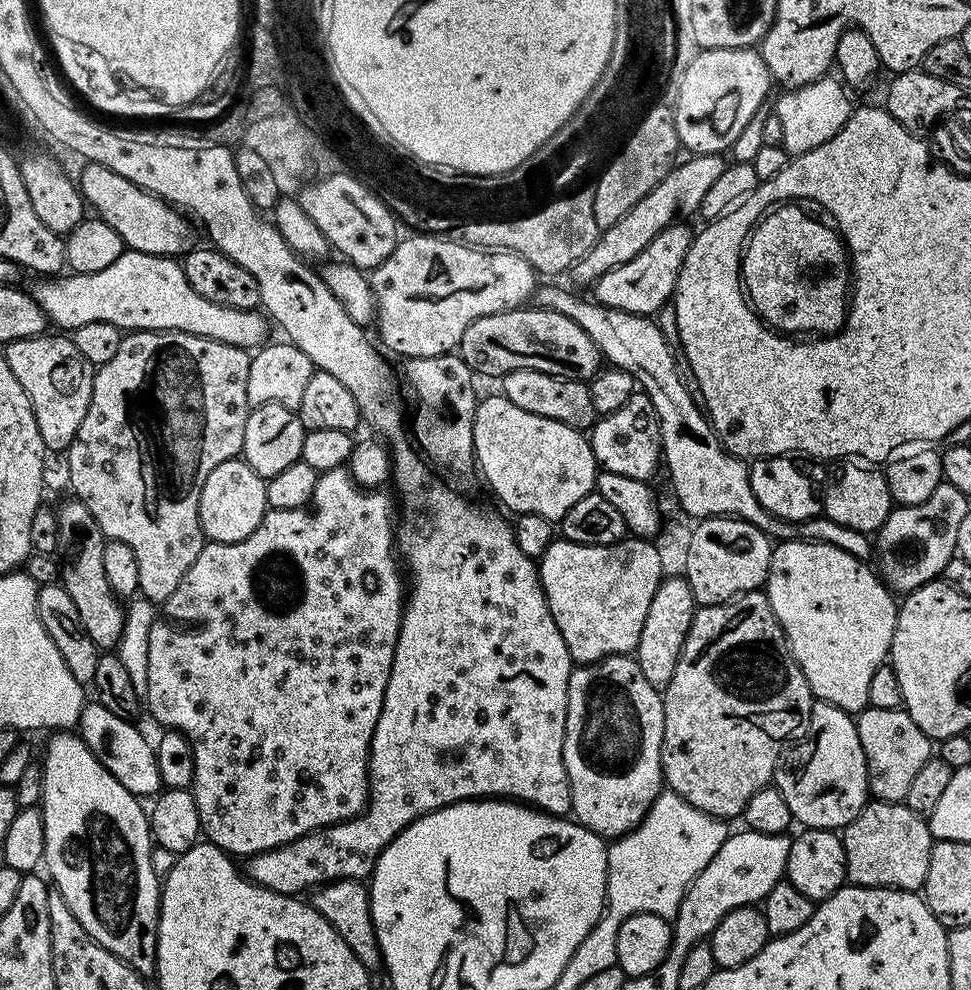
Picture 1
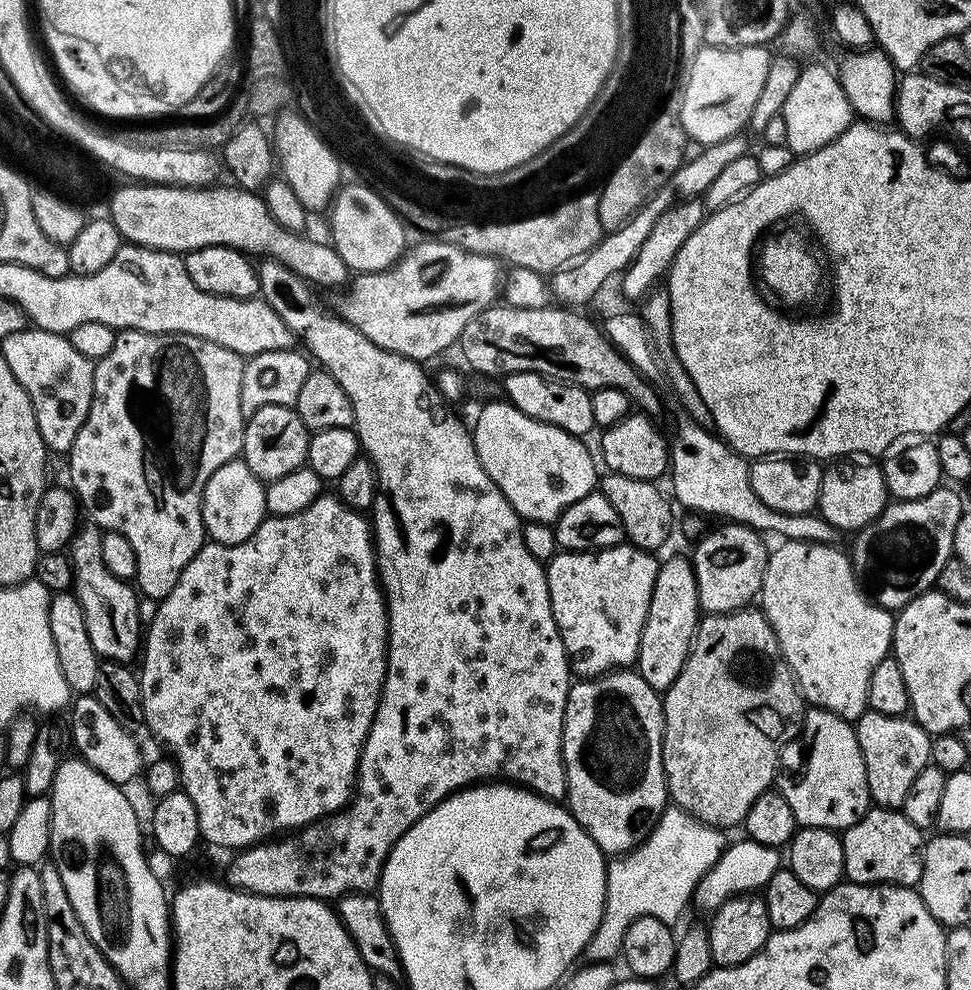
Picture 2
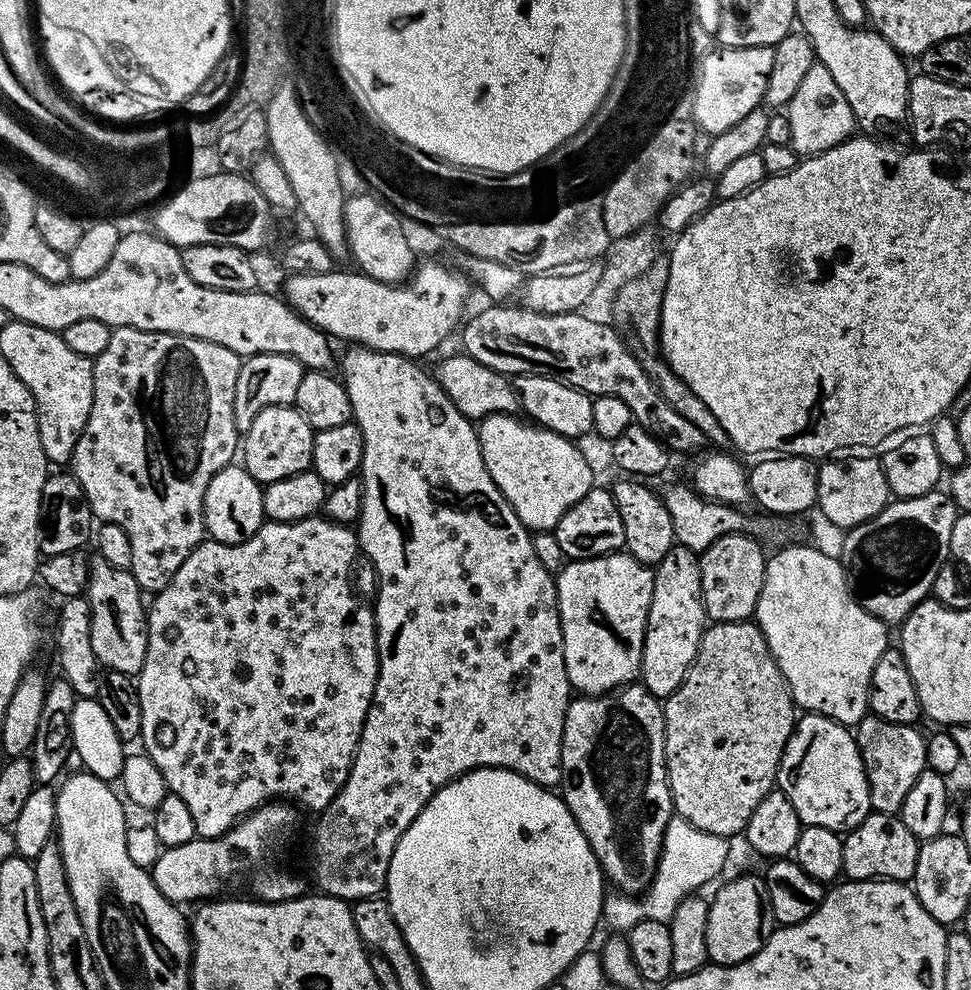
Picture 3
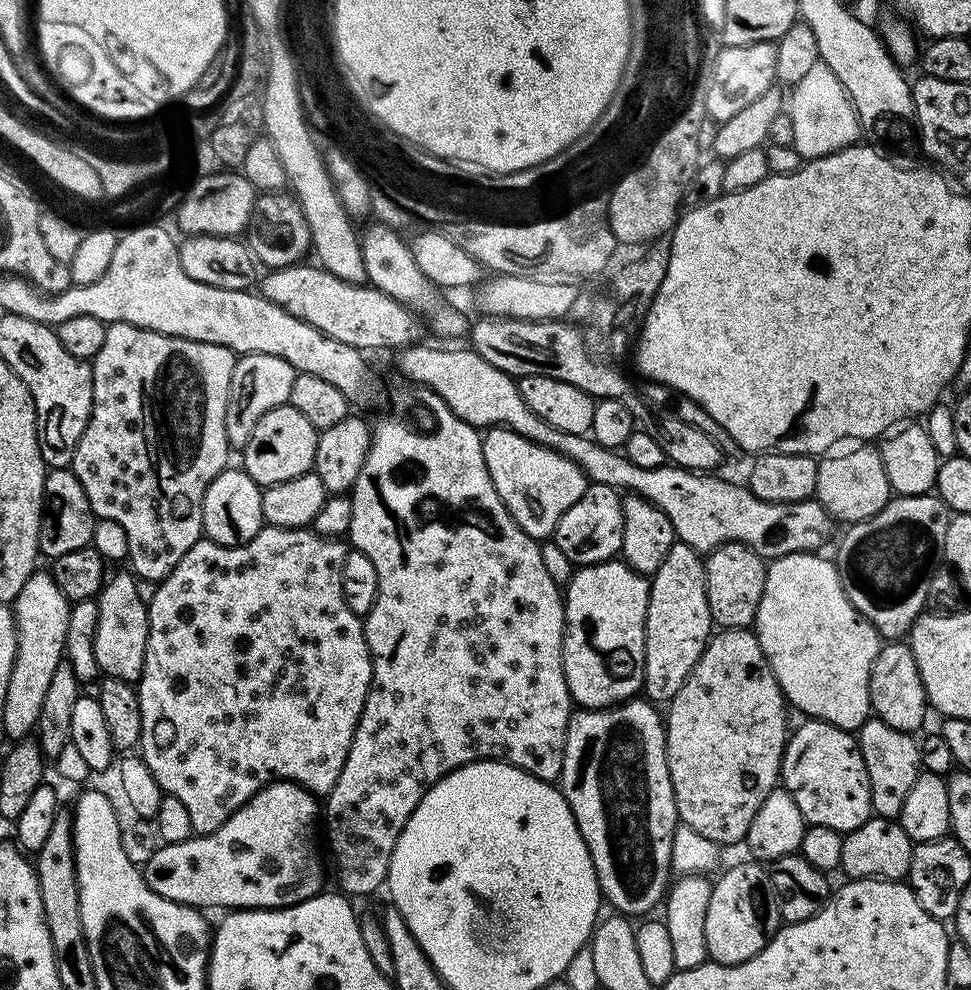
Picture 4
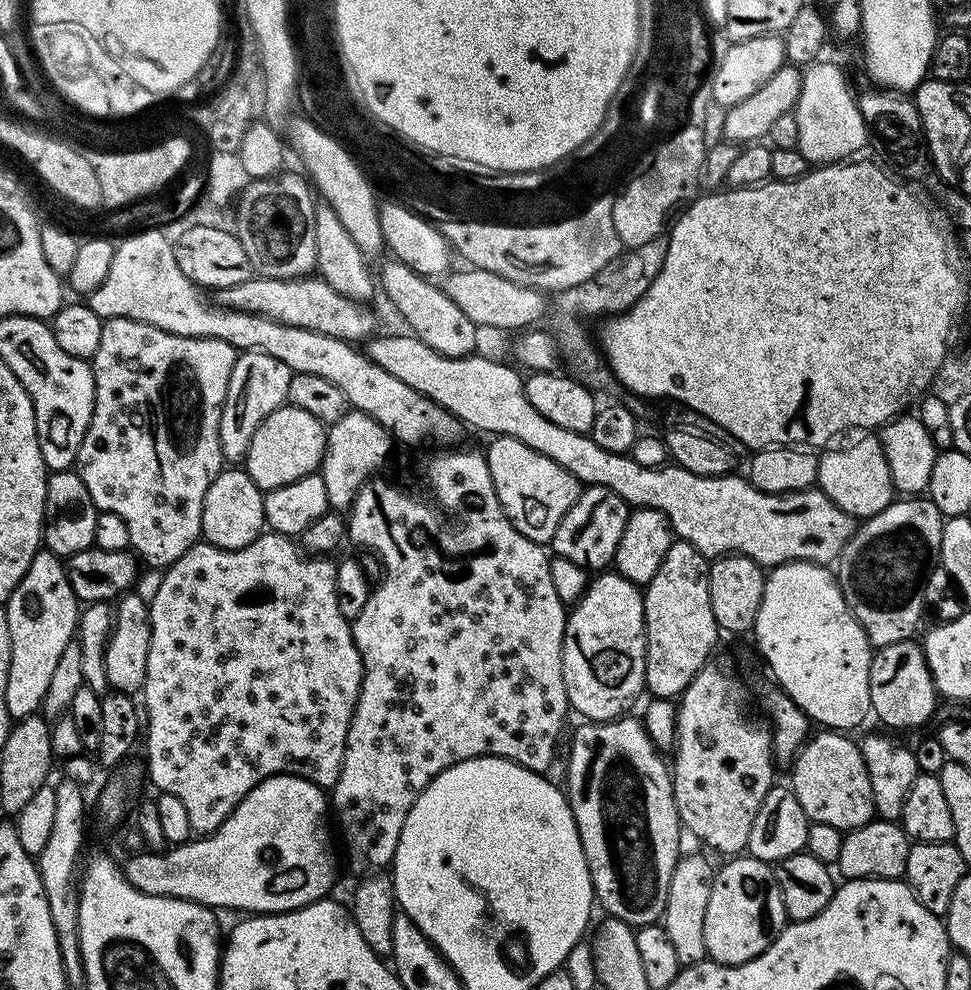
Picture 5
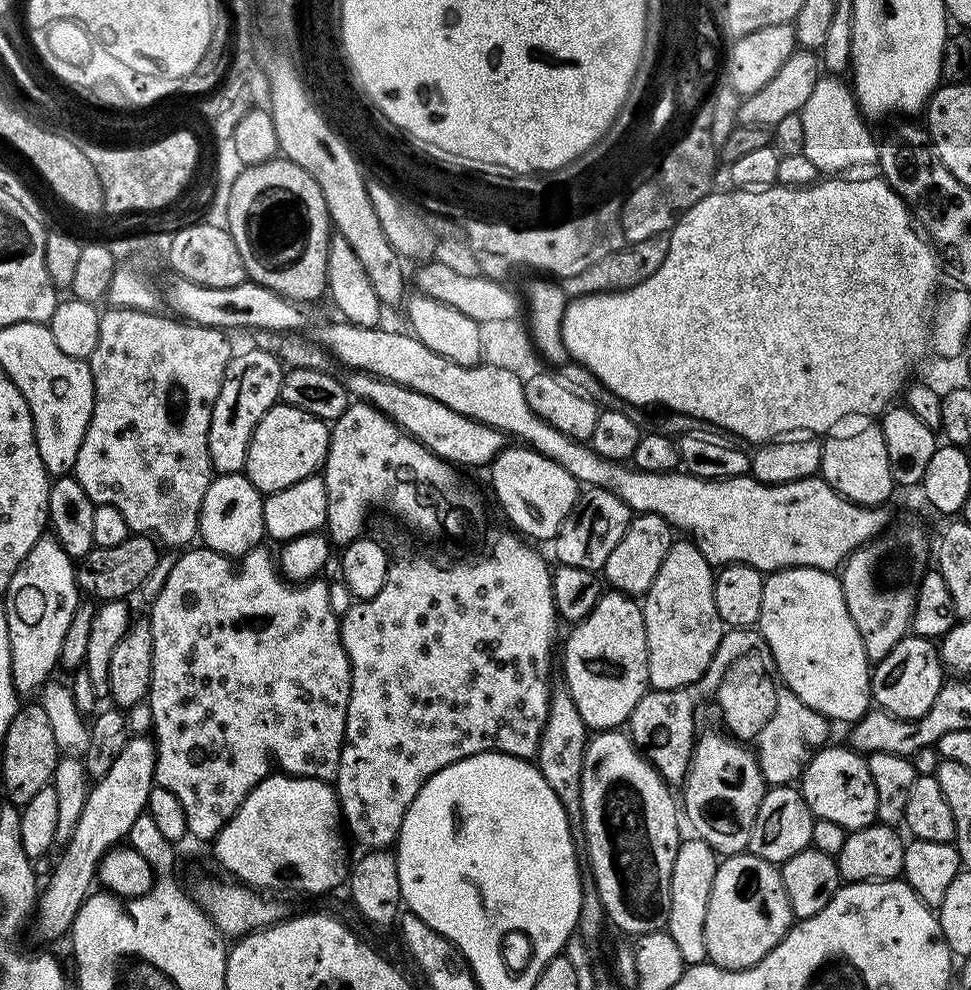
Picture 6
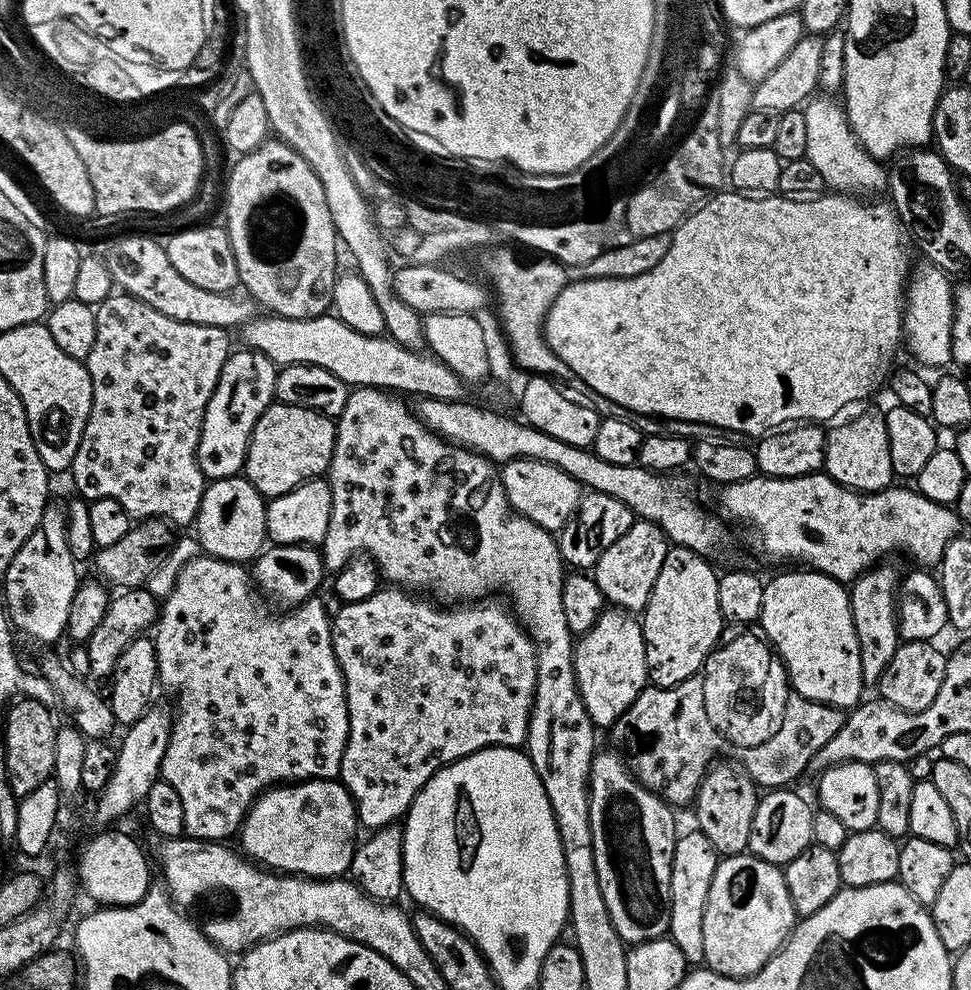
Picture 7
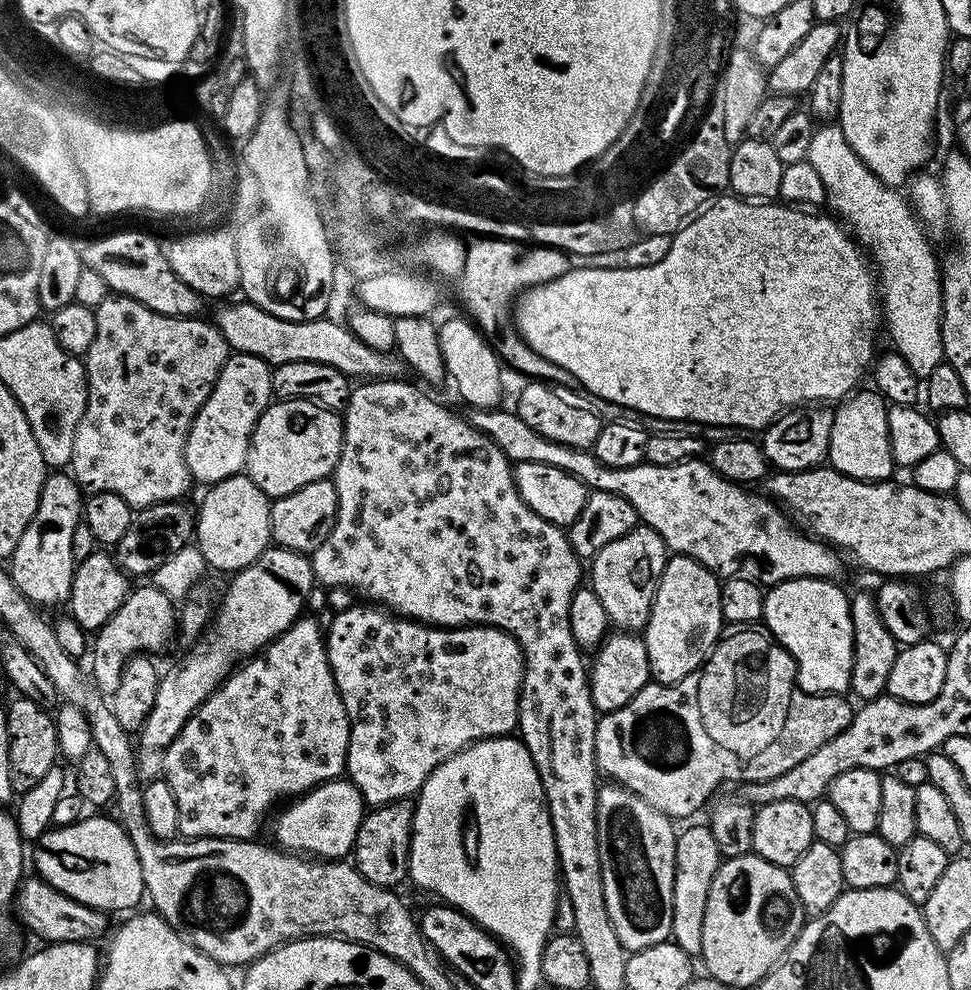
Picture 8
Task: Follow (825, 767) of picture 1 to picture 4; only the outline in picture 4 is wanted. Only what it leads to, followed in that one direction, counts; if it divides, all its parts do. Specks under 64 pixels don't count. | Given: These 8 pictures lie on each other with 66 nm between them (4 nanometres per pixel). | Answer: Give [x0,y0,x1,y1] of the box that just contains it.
[780,718,874,834]

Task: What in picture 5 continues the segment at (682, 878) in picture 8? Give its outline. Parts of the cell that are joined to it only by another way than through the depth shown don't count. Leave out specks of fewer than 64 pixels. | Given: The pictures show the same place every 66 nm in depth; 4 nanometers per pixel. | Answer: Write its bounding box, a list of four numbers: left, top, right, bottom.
[662,854,714,965]

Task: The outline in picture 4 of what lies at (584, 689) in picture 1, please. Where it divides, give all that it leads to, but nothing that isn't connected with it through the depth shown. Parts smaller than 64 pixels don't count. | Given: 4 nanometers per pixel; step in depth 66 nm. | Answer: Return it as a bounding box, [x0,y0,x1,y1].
[558,698,678,918]

